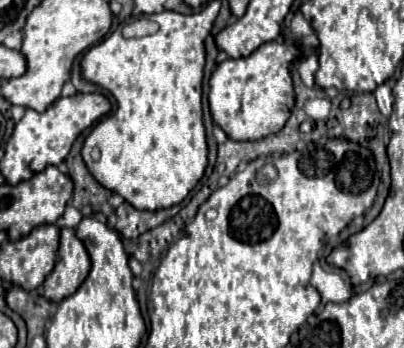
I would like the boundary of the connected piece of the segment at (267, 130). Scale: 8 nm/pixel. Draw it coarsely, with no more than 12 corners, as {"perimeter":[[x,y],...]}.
{"perimeter":[[295,42],[221,62],[215,124],[233,140],[277,134],[295,106]]}

